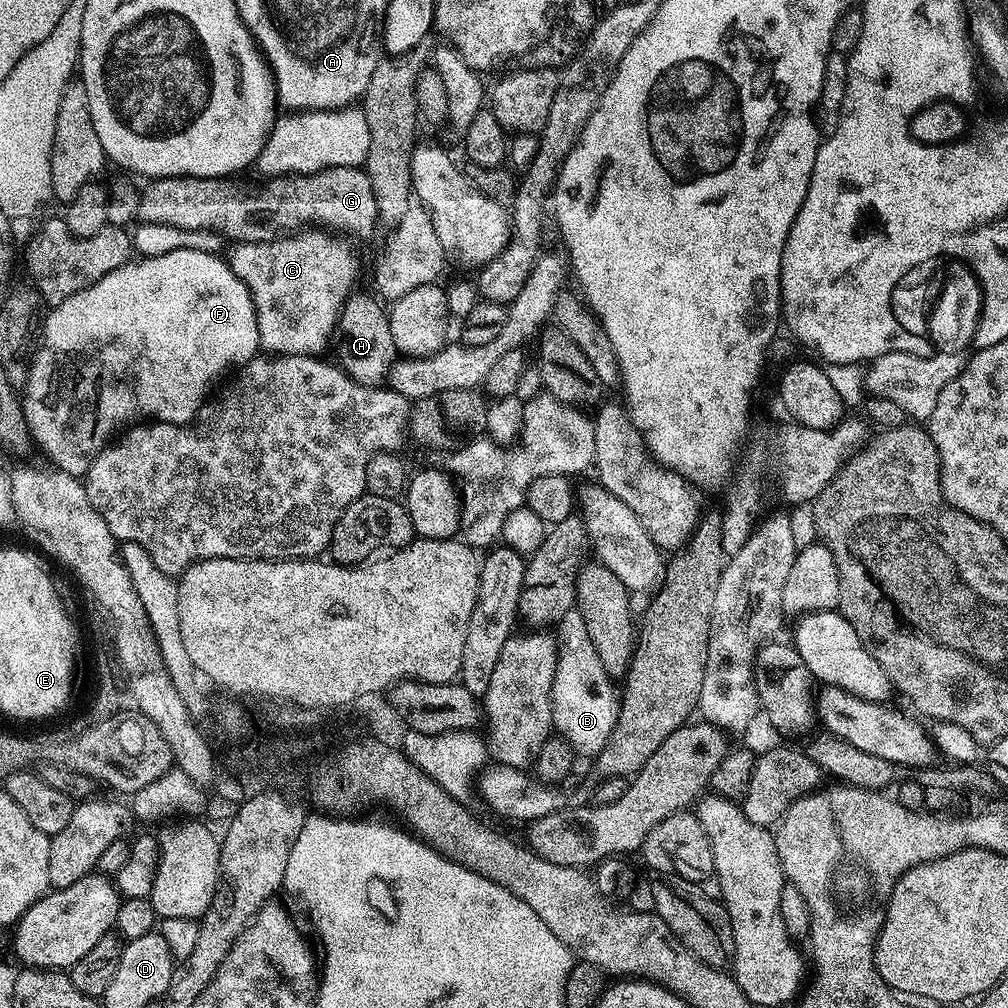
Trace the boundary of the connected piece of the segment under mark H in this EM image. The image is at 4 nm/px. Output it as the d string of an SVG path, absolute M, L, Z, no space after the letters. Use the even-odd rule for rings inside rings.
M359 290L353 291L340 307L340 316L336 319L334 348L335 344L335 363L344 369L351 380L368 388L383 385L392 363L398 359L385 305L375 295L367 296Z

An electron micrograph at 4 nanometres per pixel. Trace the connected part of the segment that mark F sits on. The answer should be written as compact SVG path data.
M179 248L170 254L140 258L135 262L123 264L118 270L110 270L110 274L94 282L94 286L86 290L78 290L78 294L70 294L70 298L66 298L49 311L52 312L49 316L47 313L43 317L42 343L32 357L32 369L28 375L28 382L22 389L22 403L24 420L28 423L31 439L40 443L41 450L49 456L45 457L55 467L77 478L87 477L88 468L94 462L96 455L113 439L112 431L115 428L127 429L133 422L152 421L181 426L191 424L196 413L200 411L200 407L209 399L208 387L211 386L212 380L219 378L220 371L227 364L236 363L236 366L243 366L261 351L256 308L252 304L252 295L248 293L247 286L234 274L231 263L225 259L219 260L220 258L219 255L193 248Z

